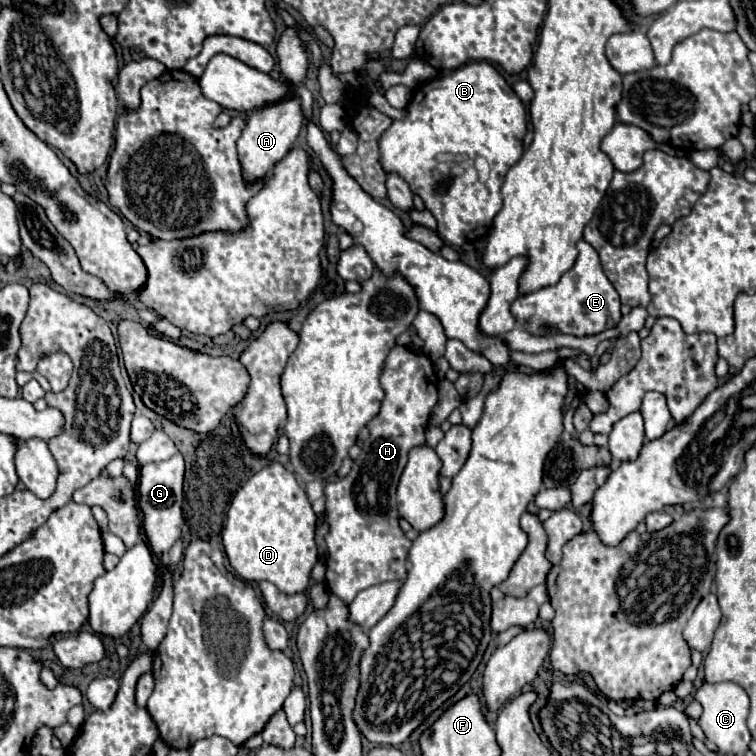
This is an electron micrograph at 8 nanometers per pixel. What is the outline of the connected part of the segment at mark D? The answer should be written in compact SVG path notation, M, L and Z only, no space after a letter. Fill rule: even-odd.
M280 463L258 471L232 499L224 525L224 551L238 577L244 581L270 581L280 591L304 593L310 585L312 567L318 561L314 543L316 513L304 485Z

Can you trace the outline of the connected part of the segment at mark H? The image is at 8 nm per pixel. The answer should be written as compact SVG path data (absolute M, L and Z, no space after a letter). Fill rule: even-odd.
M396 345L388 359L382 373L382 389L384 389L384 401L380 407L380 413L368 423L370 437L362 443L362 453L358 459L354 459L354 465L350 473L344 479L332 481L324 487L326 495L326 515L330 523L330 531L326 535L328 545L328 557L326 557L326 585L328 591L338 595L342 601L350 603L358 591L368 589L372 585L406 579L406 567L408 567L408 551L412 547L412 541L408 541L398 525L398 511L396 511L396 487L400 481L400 475L408 463L408 453L414 447L424 447L424 431L428 427L428 419L432 415L432 409L438 403L436 393L436 369L428 355L416 353L406 345Z

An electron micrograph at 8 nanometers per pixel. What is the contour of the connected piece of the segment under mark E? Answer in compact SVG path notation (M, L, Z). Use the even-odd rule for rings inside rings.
M580 239L578 251L580 253L574 267L566 271L556 285L524 293L512 303L512 315L532 335L546 335L550 327L570 335L594 335L614 327L620 321L620 297L616 295L612 283L608 283L594 247L588 241Z

